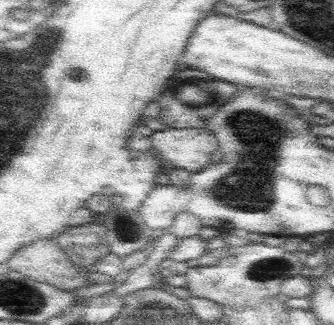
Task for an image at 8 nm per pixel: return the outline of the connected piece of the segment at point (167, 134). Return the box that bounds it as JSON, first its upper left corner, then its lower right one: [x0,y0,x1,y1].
[150,128,220,174]

